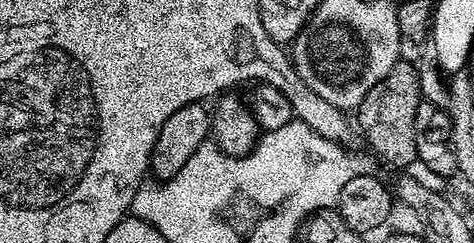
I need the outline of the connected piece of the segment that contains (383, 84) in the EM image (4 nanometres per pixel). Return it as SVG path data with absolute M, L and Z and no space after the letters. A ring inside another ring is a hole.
M398 61L390 69L388 76L384 76L384 80L380 80L380 84L376 84L376 88L372 88L372 92L368 92L368 96L364 96L364 100L356 107L356 115L358 114L356 126L361 137L363 134L366 137L367 144L374 149L375 156L380 161L387 162L390 166L410 166L418 162L418 153L416 152L416 108L420 108L420 104L424 100L418 75L419 67L415 63Z

